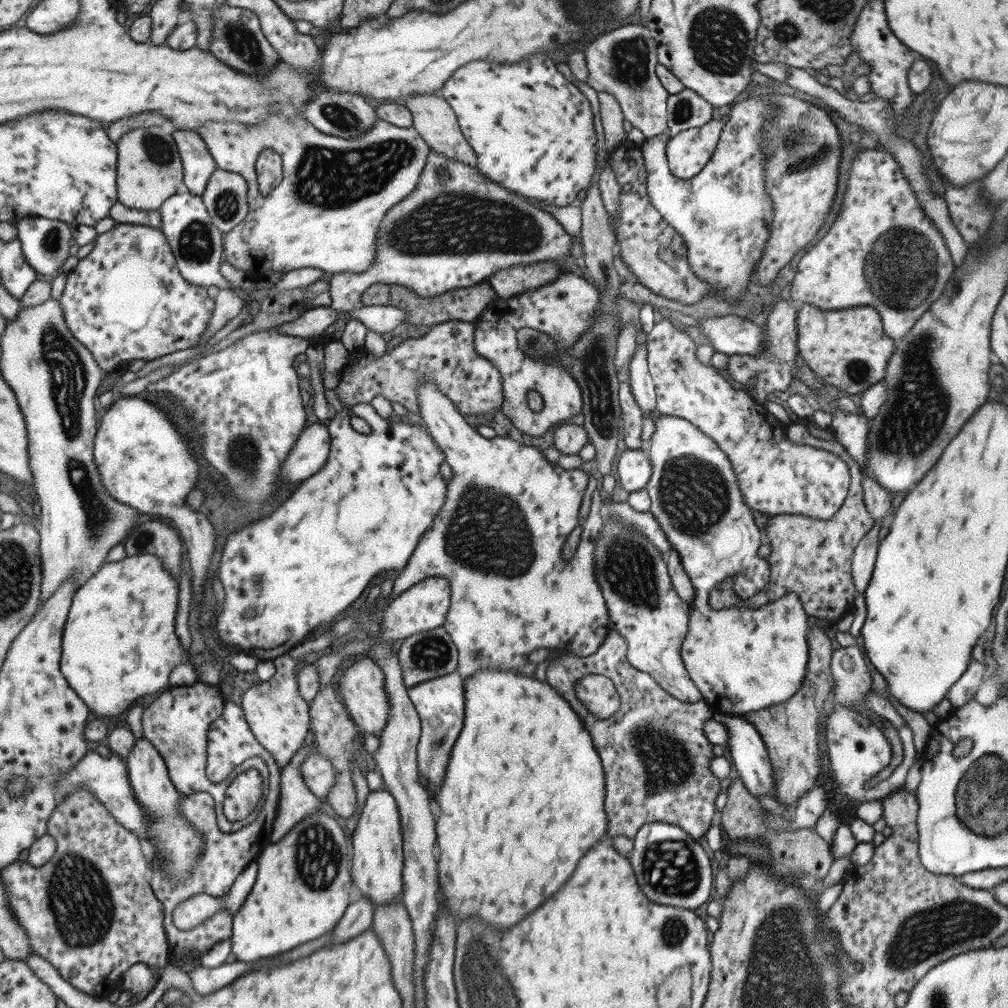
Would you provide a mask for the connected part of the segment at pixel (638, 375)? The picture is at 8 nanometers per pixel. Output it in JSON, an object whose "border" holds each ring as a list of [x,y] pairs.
{"border":[[[645,341],[634,346],[633,356],[628,364],[627,378],[629,378],[629,389],[635,404],[641,409],[641,441],[647,443],[651,433],[653,433],[653,425],[655,425],[655,417],[650,412],[656,408],[656,398],[654,394],[653,381],[647,369],[647,349],[645,349]]]}

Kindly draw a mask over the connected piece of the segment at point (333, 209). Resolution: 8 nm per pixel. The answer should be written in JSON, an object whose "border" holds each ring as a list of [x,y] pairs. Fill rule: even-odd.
{"border":[[[275,111],[269,113],[263,121],[259,121],[255,125],[247,123],[234,124],[229,119],[227,121],[213,121],[213,119],[209,119],[209,121],[201,123],[197,127],[196,133],[203,140],[211,158],[213,158],[216,164],[216,168],[238,174],[238,176],[241,176],[245,180],[247,186],[246,204],[248,212],[237,226],[234,226],[230,232],[225,233],[225,238],[222,239],[222,256],[227,261],[227,264],[231,264],[237,270],[243,270],[245,276],[254,278],[260,277],[262,274],[267,274],[270,270],[282,272],[283,274],[283,272],[300,268],[319,268],[319,270],[322,270],[323,273],[329,276],[331,274],[337,274],[337,272],[353,272],[353,274],[359,274],[359,272],[369,270],[369,266],[373,264],[373,258],[377,254],[376,239],[378,234],[376,233],[380,230],[379,222],[381,222],[383,214],[387,214],[395,204],[403,201],[418,186],[420,174],[422,174],[428,152],[430,151],[427,148],[427,143],[421,139],[421,135],[412,126],[399,128],[394,124],[389,124],[387,121],[375,119],[373,125],[367,131],[361,133],[361,135],[345,139],[319,132],[319,130],[315,129],[302,116],[293,115],[293,117],[285,117],[279,111],[277,113]],[[265,148],[272,148],[275,152],[279,153],[279,157],[281,157],[282,180],[278,186],[275,186],[269,191],[268,196],[260,196],[258,185],[256,184],[254,164],[259,152]]]}

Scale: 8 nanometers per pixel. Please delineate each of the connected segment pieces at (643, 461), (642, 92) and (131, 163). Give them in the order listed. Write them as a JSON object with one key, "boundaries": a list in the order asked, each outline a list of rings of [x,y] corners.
{"boundaries":[[[[626,449],[617,458],[617,480],[625,492],[645,489],[651,474],[646,451]]],[[[627,24],[583,44],[587,68],[587,82],[596,92],[611,94],[620,106],[624,120],[636,128],[646,139],[667,132],[666,100],[668,92],[656,77],[656,44],[640,24]]],[[[168,127],[135,128],[117,140],[116,202],[128,209],[158,211],[181,182],[182,164]]]]}

